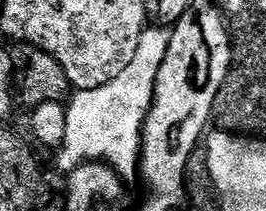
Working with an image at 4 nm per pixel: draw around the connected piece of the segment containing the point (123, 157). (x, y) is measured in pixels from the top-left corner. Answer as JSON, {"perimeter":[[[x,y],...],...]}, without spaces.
{"perimeter":[[[157,25],[147,26],[140,37],[136,57],[132,57],[128,69],[124,69],[120,77],[108,81],[108,85],[100,85],[100,89],[78,91],[69,100],[64,139],[56,151],[62,173],[72,172],[84,163],[105,163],[123,181],[130,181],[133,175],[135,178],[140,169],[142,126],[154,100],[156,77],[160,73],[160,65],[164,65],[169,44],[169,30]]]}

